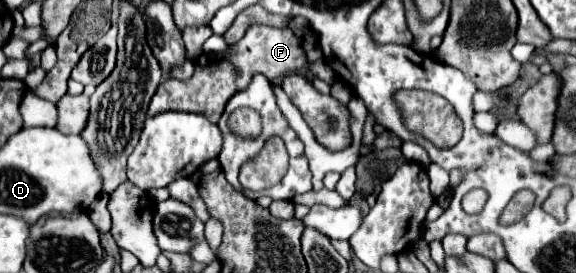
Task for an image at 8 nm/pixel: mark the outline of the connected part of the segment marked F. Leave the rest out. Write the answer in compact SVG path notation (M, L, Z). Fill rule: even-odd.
M252 25L246 31L246 35L234 45L228 45L224 53L202 53L194 61L194 67L196 71L190 79L186 81L166 79L158 85L158 91L154 93L148 107L148 117L154 117L166 111L184 111L184 113L204 115L206 119L210 119L210 123L216 123L224 111L226 99L230 99L234 91L240 91L242 87L246 87L246 83L250 81L250 75L258 71L274 81L280 75L298 71L300 67L309 67L316 78L329 84L335 81L335 73L325 59L319 59L314 63L306 59L306 53L302 49L302 39L296 37L290 27L276 29L268 25Z

